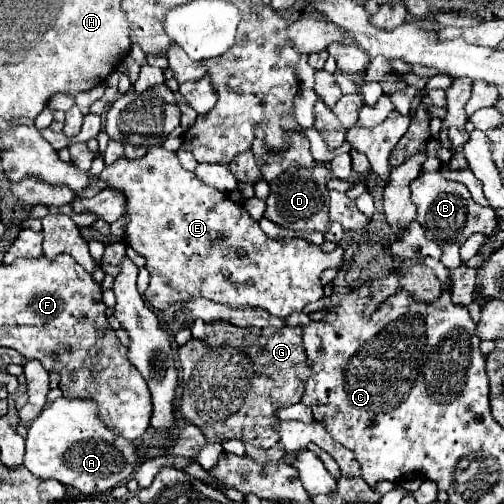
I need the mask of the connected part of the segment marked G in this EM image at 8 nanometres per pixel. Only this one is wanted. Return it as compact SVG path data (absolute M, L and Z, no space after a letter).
M208 322L206 338L190 338L178 350L178 358L182 364L182 400L178 412L190 424L198 426L208 442L224 442L224 440L242 440L250 442L258 448L272 448L278 442L278 432L274 424L278 422L276 410L286 408L290 404L300 402L304 392L304 382L310 376L310 360L306 360L306 352L302 348L302 328L286 326L286 328L238 328L228 322Z

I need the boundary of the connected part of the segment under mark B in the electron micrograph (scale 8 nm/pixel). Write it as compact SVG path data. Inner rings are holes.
M440 172L424 174L422 178L414 180L412 184L412 200L418 208L418 224L422 224L426 238L434 240L442 248L442 264L452 270L462 264L460 260L460 246L466 242L466 238L474 232L480 232L484 236L490 236L496 228L496 214L492 208L484 208L476 204L468 192L468 188L460 182L446 180Z

